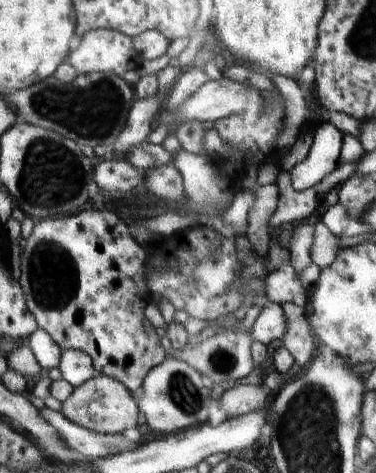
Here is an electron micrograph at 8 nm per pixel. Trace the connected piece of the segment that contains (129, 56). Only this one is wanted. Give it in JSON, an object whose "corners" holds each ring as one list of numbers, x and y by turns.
{"corners":[[96,29,77,38,65,62,73,66,76,75,111,72,123,78,127,71,135,71,137,62,139,62,139,54,133,49,131,37,112,29]]}

